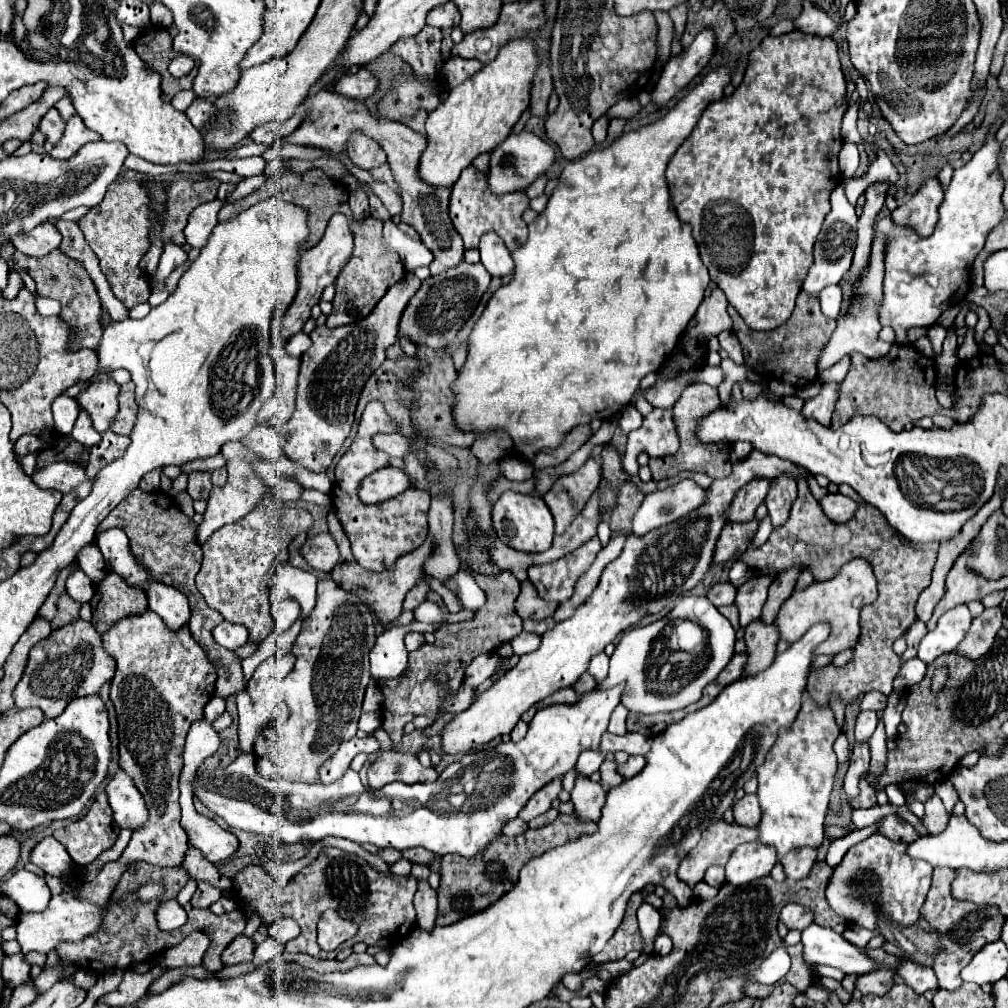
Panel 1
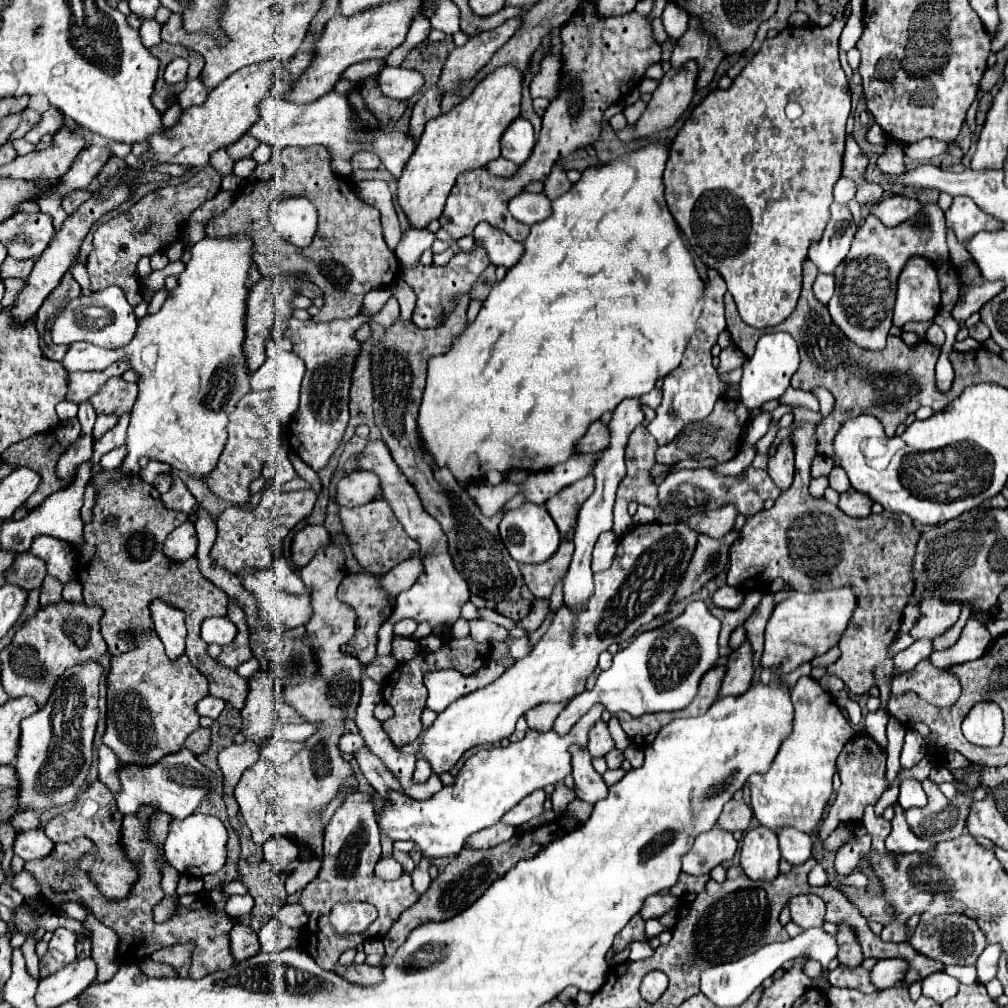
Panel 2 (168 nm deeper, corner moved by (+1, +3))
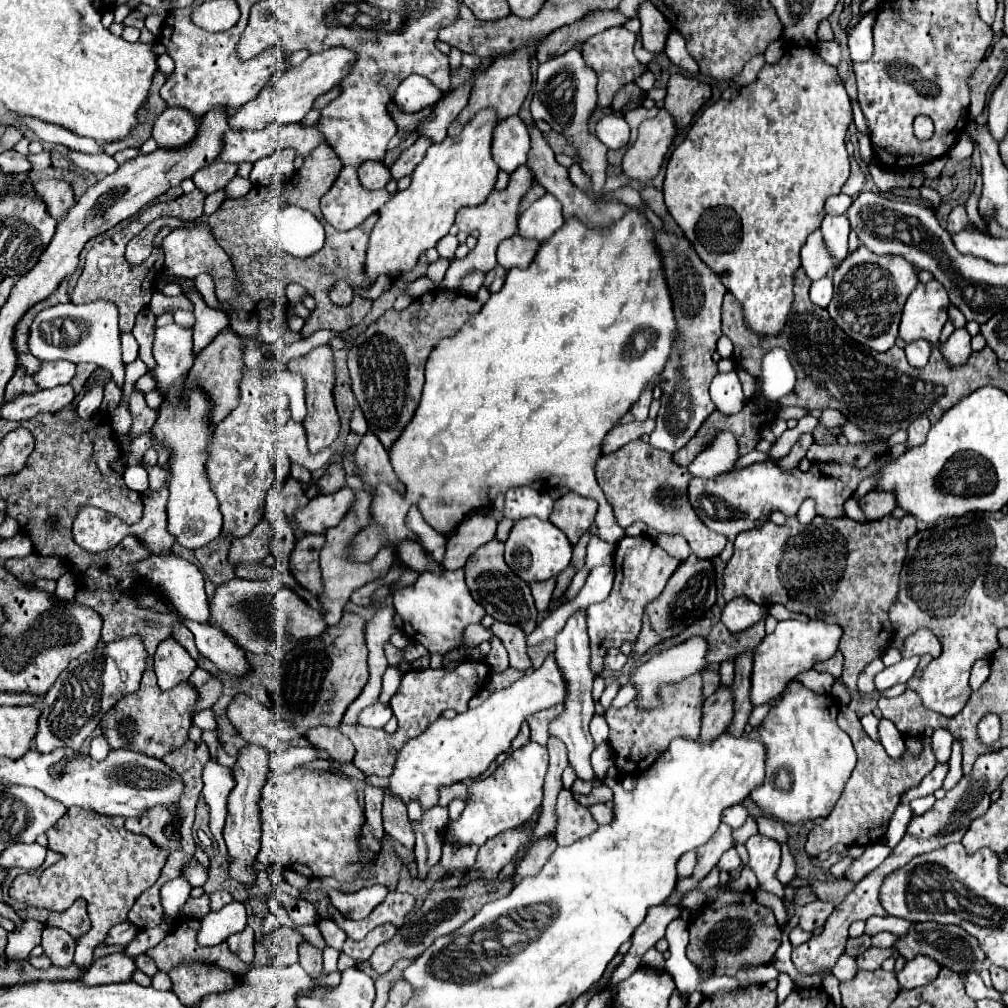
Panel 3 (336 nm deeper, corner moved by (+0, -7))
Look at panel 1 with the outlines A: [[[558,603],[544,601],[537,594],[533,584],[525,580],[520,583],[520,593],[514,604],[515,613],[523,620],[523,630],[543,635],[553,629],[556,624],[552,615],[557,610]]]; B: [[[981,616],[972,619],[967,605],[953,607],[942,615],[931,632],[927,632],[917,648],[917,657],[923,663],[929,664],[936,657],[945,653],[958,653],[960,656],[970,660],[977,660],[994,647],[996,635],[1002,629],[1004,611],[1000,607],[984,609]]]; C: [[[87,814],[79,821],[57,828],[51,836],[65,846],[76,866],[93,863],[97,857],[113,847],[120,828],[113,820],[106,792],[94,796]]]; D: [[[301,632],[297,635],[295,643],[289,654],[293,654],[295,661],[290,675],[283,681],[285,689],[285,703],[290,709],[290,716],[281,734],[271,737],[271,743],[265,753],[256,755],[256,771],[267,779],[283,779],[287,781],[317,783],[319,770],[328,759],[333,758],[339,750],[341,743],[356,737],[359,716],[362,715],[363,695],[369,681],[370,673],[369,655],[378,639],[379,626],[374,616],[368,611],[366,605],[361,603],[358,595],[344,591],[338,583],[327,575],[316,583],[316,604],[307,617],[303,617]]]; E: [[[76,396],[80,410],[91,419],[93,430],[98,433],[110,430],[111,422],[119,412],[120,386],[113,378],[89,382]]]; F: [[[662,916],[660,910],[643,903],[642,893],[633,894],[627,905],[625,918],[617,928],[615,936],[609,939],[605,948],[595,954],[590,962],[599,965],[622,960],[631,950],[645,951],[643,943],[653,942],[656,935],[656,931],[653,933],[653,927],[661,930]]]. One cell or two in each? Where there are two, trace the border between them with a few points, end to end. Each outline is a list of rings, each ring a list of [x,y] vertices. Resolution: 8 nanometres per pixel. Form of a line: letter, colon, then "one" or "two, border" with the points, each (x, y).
A: two, border (551, 617), (547, 616), (542, 619), (526, 618), (523, 620)
B: two, border (972, 619), (967, 631), (954, 651)
C: one
D: one
E: one
F: two, border (643, 903), (637, 908), (635, 913), (639, 931), (645, 941)

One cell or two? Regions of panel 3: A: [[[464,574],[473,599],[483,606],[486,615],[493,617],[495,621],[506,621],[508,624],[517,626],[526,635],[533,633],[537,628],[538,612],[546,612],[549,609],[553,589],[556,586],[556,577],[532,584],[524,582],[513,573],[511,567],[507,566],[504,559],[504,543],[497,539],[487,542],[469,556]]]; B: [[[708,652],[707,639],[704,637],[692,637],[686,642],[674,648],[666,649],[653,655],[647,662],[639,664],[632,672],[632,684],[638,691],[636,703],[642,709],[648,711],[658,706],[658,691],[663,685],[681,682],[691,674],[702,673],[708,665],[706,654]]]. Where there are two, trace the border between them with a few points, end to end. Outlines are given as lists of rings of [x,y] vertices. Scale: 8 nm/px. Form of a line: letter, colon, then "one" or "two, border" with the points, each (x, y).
A: two, border (530, 584), (530, 592), (538, 611)
B: one

